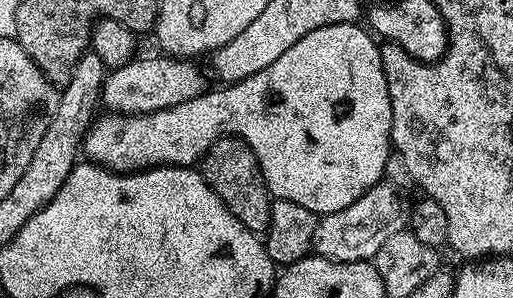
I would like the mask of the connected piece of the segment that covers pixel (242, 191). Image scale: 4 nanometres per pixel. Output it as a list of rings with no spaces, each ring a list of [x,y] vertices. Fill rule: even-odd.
[[[221,136],[202,157],[200,171],[208,186],[220,198],[220,202],[228,206],[228,210],[237,220],[244,222],[248,230],[265,233],[270,221],[272,197],[264,182],[264,174],[260,170],[256,154],[252,154],[252,150],[243,140],[236,136]]]

